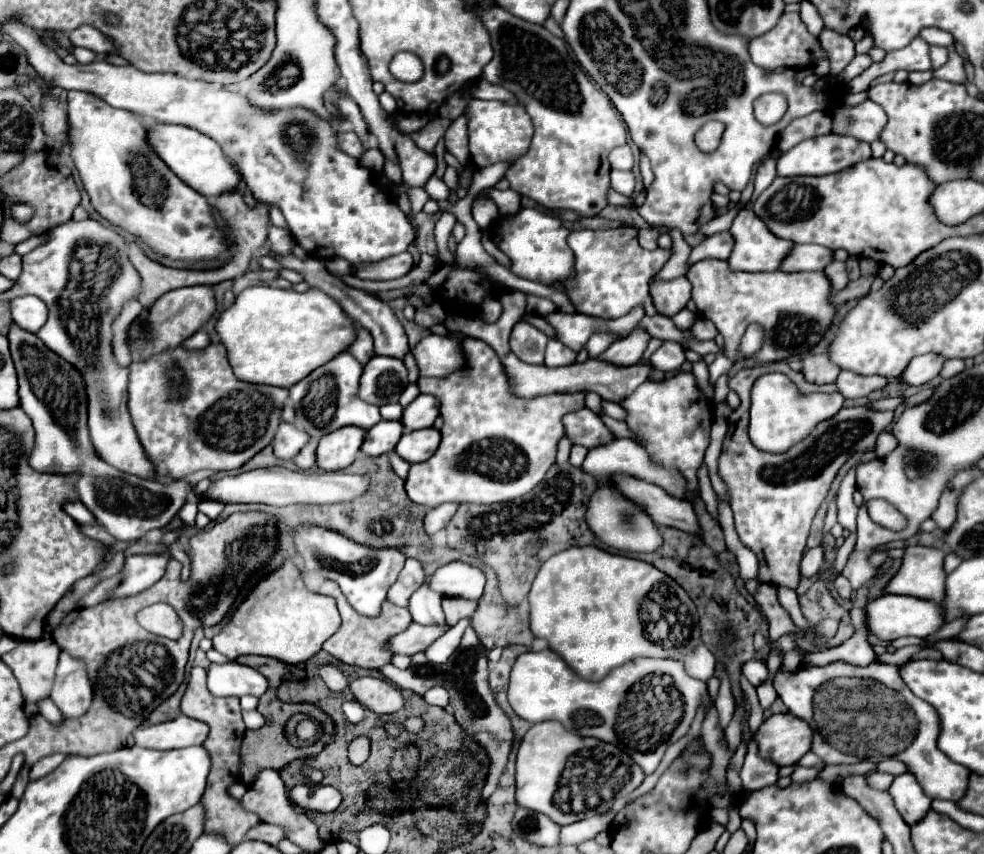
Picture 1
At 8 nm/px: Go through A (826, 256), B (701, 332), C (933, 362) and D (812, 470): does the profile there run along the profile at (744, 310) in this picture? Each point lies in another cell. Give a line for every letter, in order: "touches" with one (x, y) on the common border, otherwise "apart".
A: touches (800, 271)
B: touches (710, 321)
C: apart
D: touches (772, 361)

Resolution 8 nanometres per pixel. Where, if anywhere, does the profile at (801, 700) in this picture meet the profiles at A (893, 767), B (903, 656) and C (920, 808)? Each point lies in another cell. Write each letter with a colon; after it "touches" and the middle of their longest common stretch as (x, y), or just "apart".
A: touches (896, 759)
B: touches (889, 663)
C: touches (919, 784)

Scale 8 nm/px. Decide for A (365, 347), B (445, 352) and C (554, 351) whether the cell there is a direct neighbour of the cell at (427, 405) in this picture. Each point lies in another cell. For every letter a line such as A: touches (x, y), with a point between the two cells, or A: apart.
A: apart
B: apart
C: apart

